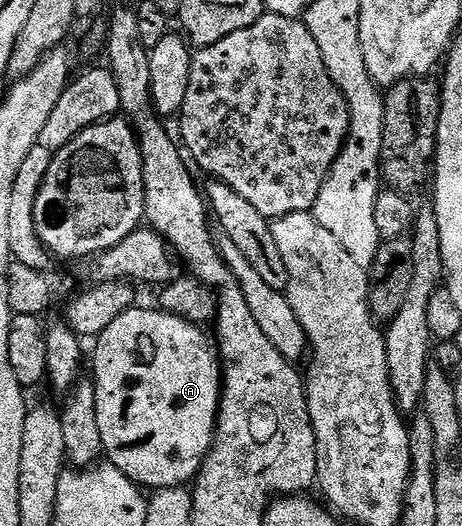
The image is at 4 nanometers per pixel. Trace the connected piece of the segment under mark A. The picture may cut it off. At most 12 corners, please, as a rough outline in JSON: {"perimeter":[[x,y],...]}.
{"perimeter":[[127,309],[94,341],[104,457],[195,482],[222,362],[201,326]]}

